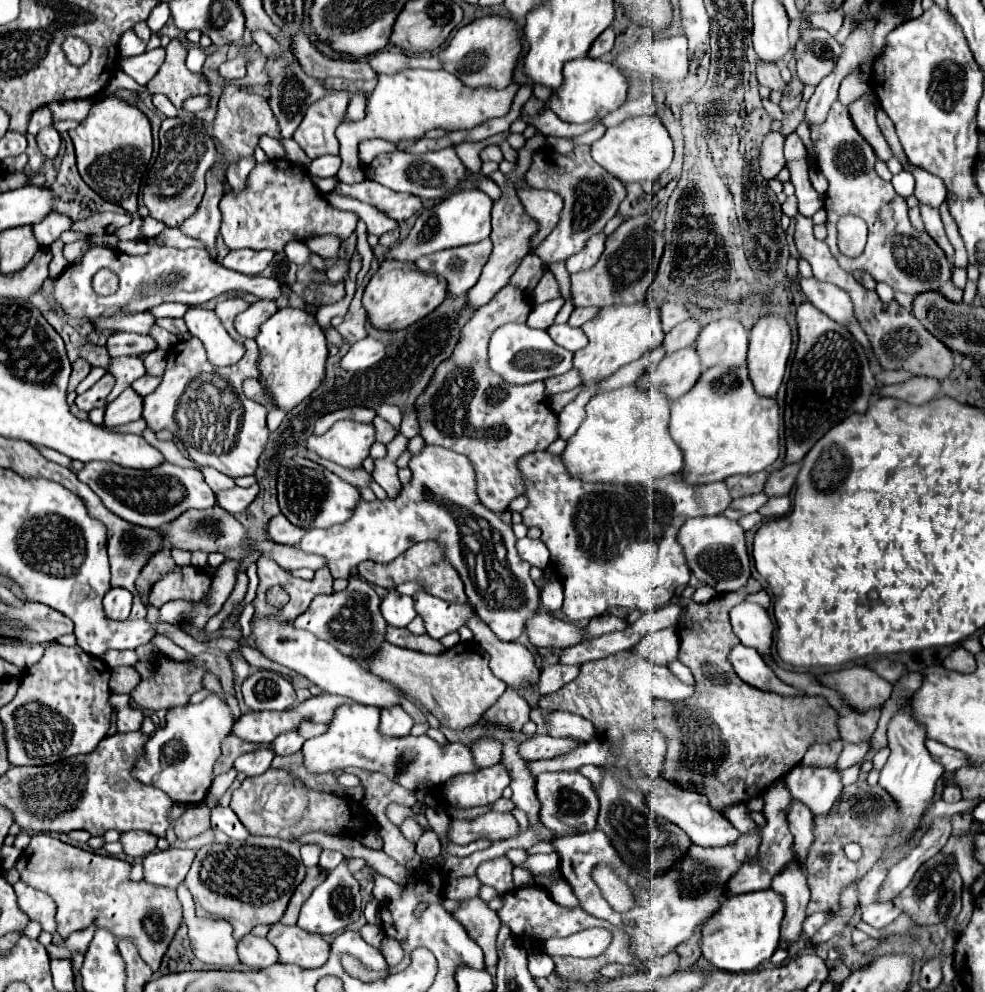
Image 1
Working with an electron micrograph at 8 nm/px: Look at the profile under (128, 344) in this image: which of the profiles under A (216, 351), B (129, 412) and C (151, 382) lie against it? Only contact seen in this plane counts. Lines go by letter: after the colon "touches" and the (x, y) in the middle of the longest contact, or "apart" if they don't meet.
A: apart
B: apart
C: apart

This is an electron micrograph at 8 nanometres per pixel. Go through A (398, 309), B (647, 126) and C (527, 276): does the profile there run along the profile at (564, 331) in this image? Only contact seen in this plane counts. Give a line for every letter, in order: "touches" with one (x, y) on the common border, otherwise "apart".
A: apart
B: apart
C: apart

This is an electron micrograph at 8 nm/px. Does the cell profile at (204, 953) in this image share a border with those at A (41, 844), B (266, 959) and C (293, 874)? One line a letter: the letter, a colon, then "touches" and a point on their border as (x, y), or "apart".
A: touches (180, 903)
B: touches (238, 953)
C: touches (208, 918)

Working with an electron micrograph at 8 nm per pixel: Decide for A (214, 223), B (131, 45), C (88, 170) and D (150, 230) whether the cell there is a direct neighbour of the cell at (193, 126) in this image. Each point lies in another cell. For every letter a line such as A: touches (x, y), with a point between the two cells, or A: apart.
A: touches (201, 198)
B: apart
C: touches (143, 184)
D: touches (158, 219)

